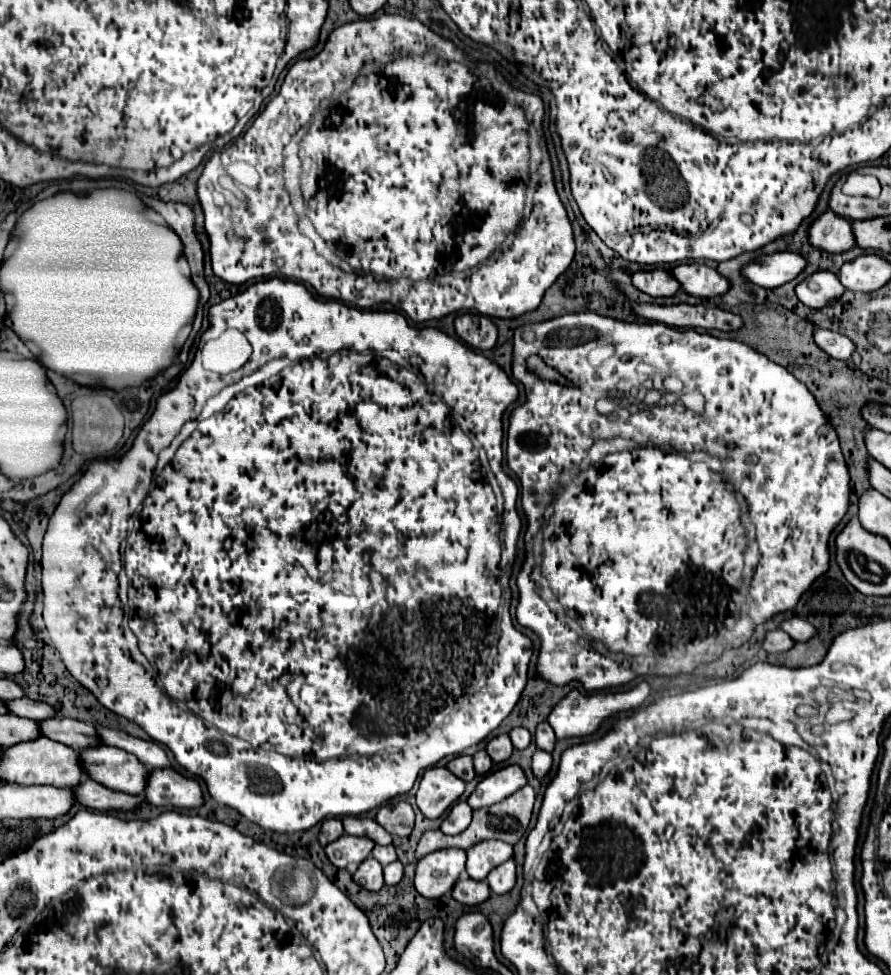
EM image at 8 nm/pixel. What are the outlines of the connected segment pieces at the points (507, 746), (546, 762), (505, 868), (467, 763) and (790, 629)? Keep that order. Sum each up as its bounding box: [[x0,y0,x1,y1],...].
[[486,734,514,762],[532,750,552,778],[486,858,516,894],[446,754,476,782],[780,618,816,642]]

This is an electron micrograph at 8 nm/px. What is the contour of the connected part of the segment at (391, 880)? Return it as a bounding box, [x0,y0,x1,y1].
[384,862,404,886]

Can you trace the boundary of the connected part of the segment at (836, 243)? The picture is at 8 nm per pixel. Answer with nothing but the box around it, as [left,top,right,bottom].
[808,210,854,254]

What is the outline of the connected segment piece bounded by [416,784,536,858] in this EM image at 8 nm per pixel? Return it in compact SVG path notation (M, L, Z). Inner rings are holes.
M526 784L524 788L520 788L518 792L514 792L512 796L508 796L508 798L502 800L502 802L498 802L498 804L494 804L494 806L486 806L486 808L474 810L474 818L472 818L470 826L468 826L464 832L456 834L456 836L446 836L446 834L442 834L440 830L428 830L428 832L424 832L424 836L422 836L420 842L418 842L416 858L422 858L422 856L426 856L426 854L430 854L430 852L434 852L434 850L440 850L440 848L462 848L462 850L468 850L468 848L474 846L476 842L480 842L480 840L490 840L490 838L504 840L504 842L508 842L508 844L516 844L516 842L524 836L524 832L526 832L526 828L528 828L528 824L530 824L534 800L536 800L536 792L534 792L534 788L532 788L530 784Z

